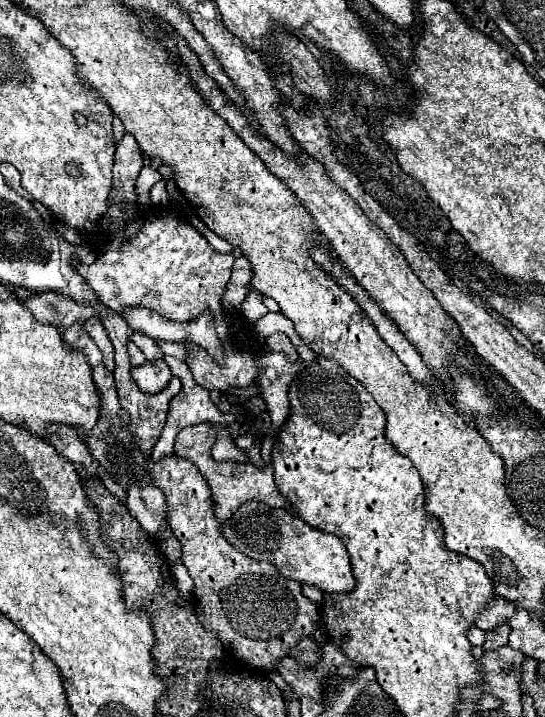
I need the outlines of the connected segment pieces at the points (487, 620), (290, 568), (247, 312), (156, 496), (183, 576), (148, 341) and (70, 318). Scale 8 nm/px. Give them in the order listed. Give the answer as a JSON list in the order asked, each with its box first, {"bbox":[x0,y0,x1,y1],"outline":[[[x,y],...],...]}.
[{"bbox":[475,596,515,630],"outline":[[[495,596],[493,602],[487,604],[487,608],[483,608],[475,620],[475,626],[481,630],[493,630],[499,624],[505,624],[511,616],[515,614],[515,606],[505,600],[503,596]]]},{"bbox":[223,504,355,592],"outline":[[[241,504],[233,518],[229,518],[223,528],[225,540],[233,544],[239,552],[253,560],[269,560],[279,568],[281,576],[297,580],[319,588],[321,592],[349,592],[355,586],[351,572],[351,562],[343,542],[335,534],[319,532],[317,528],[305,524],[299,516],[291,516],[291,510],[269,508],[267,504]]]},{"bbox":[241,290,269,322],"outline":[[[253,290],[242,304],[241,314],[247,322],[255,322],[259,318],[263,318],[269,310],[265,308],[265,304],[261,302],[261,294],[257,290]]]},{"bbox":[125,484,165,536],"outline":[[[129,484],[125,506],[133,518],[151,536],[157,536],[159,528],[165,524],[165,496],[159,488],[151,484]]]},{"bbox":[173,564,193,600],"outline":[[[183,564],[173,566],[173,576],[175,576],[177,590],[181,592],[181,598],[191,600],[191,598],[193,598],[193,580],[191,580],[191,576],[187,574],[187,568],[185,568]]]},{"bbox":[131,336,163,360],"outline":[[[131,336],[131,342],[135,342],[139,348],[141,348],[141,352],[145,354],[145,358],[147,360],[157,360],[157,358],[163,358],[163,352],[159,350],[159,346],[157,346],[157,342],[153,340],[153,338],[149,338],[149,336]]]},{"bbox":[25,292,95,332],"outline":[[[59,292],[33,294],[29,300],[25,300],[25,306],[33,312],[33,316],[39,322],[51,322],[55,328],[61,328],[61,332],[65,332],[79,320],[85,322],[95,314],[93,306],[79,306],[73,298]]]}]

